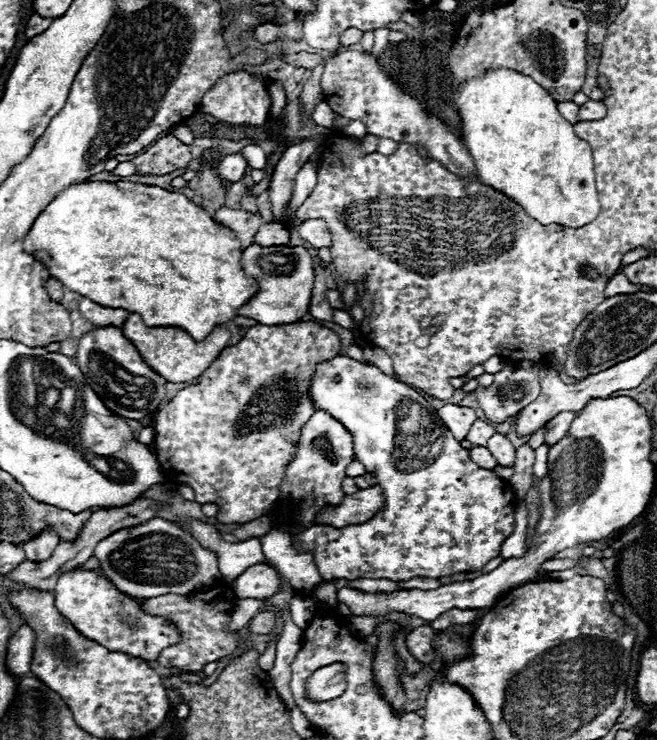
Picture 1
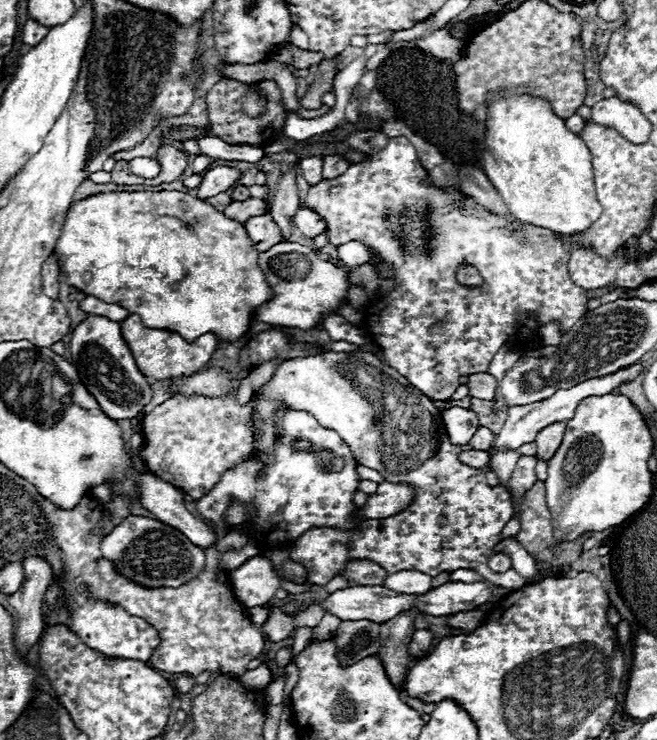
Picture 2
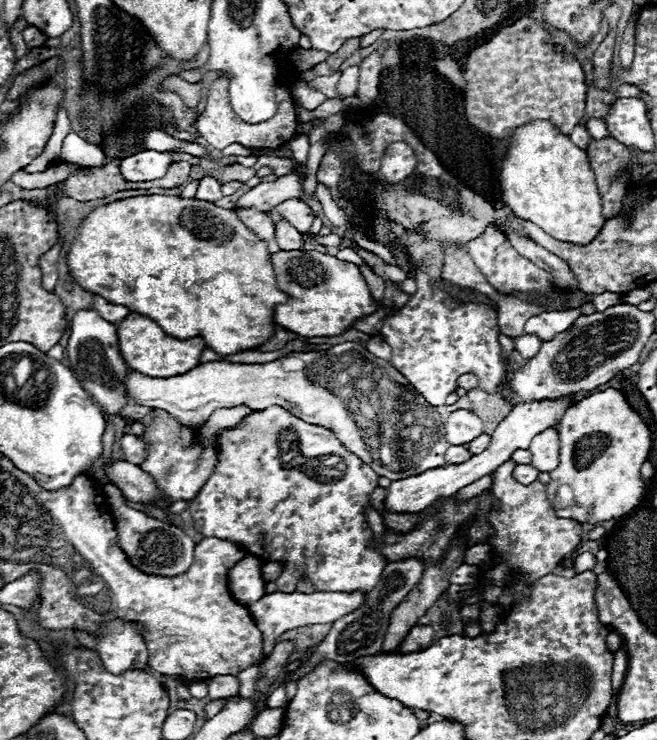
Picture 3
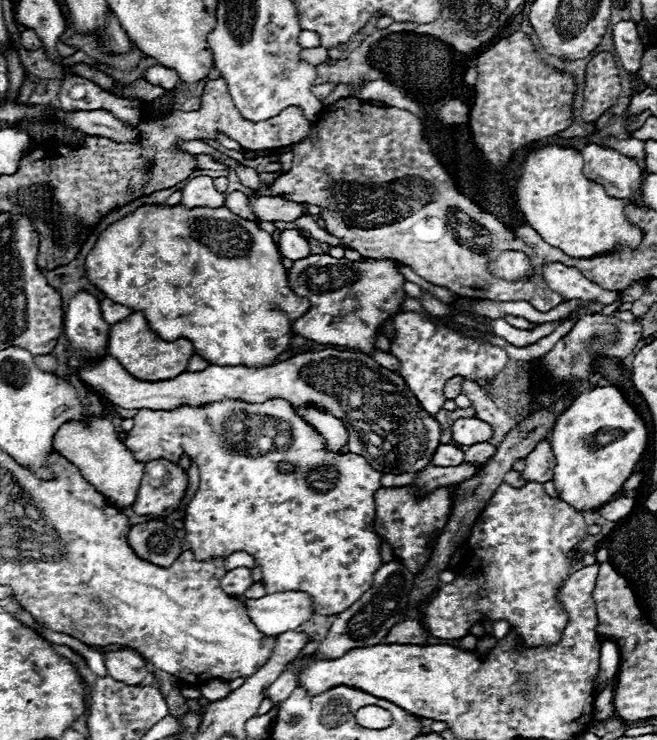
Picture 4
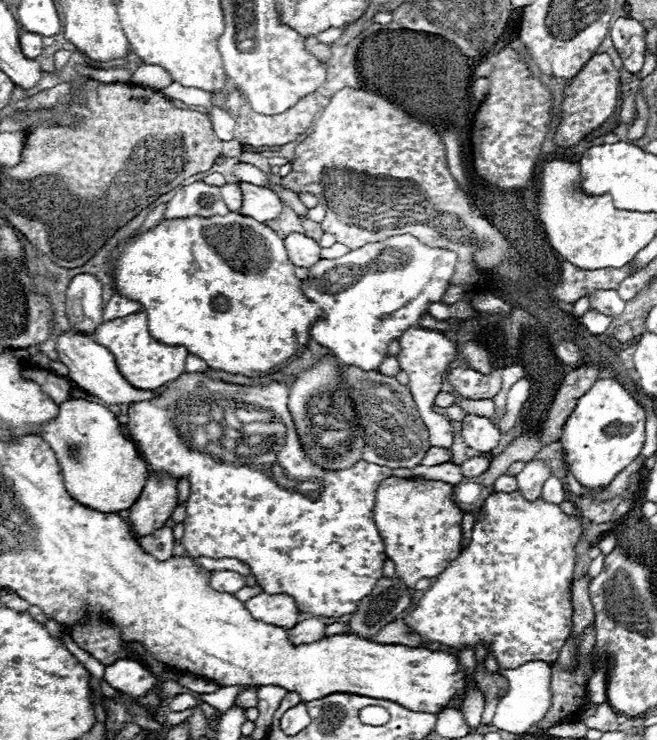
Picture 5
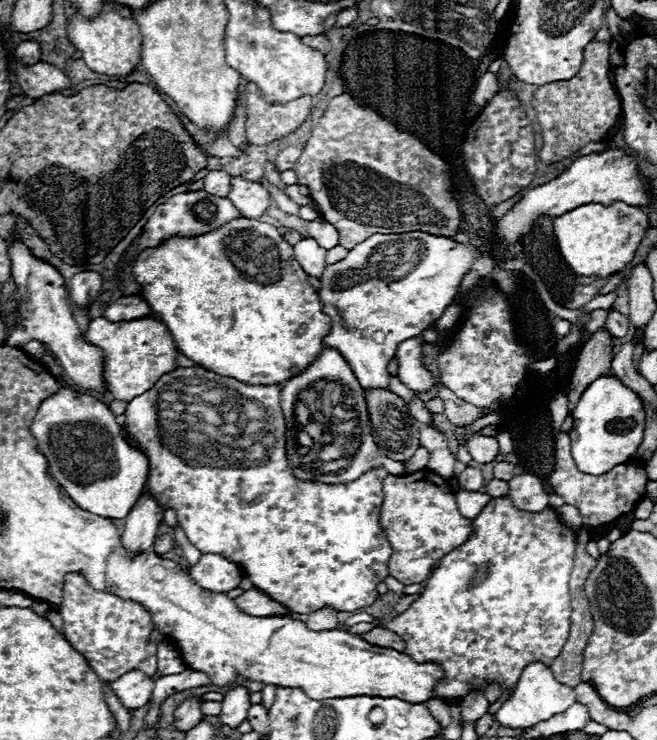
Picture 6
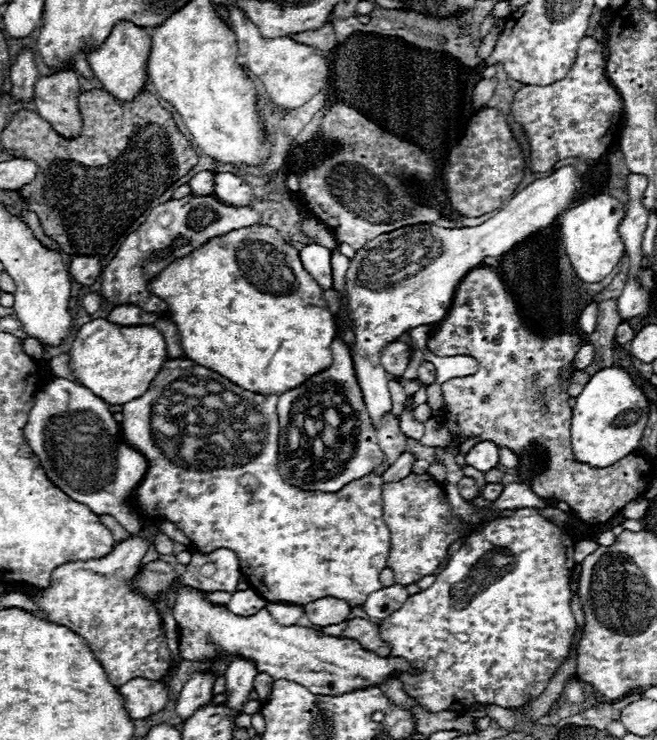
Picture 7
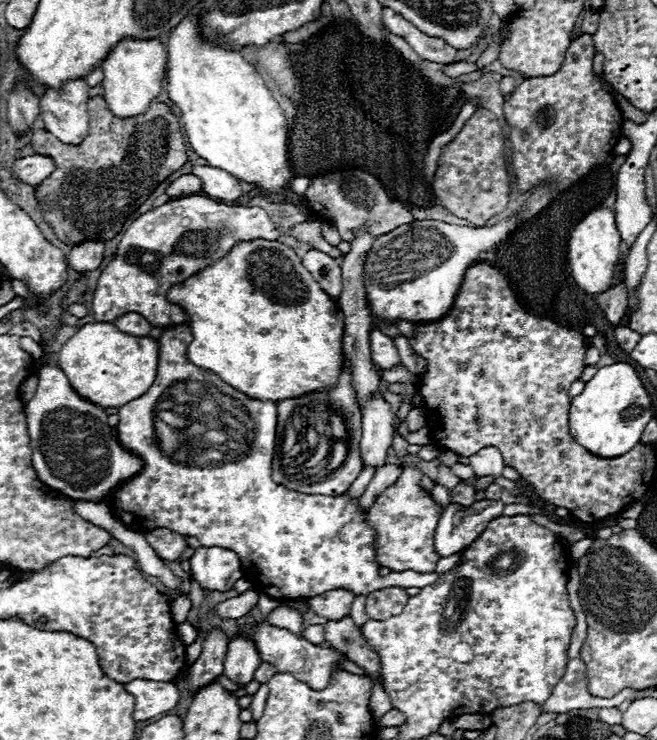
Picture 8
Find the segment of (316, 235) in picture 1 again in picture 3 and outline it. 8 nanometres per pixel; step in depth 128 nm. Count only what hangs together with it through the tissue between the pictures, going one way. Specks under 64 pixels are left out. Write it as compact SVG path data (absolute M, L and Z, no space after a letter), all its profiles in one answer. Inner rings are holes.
M294 198L276 204L270 212L280 214L284 220L288 220L292 226L296 226L296 230L300 230L302 234L310 230L312 220L316 216L316 212L308 204L304 204L302 200L294 200Z

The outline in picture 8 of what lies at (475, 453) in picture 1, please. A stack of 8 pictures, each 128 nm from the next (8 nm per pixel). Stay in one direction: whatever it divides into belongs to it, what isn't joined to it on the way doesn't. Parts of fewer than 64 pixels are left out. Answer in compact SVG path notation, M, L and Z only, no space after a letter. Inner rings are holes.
M386 464L386 466L382 466L382 468L374 474L374 478L372 478L372 482L368 484L366 492L360 496L360 500L358 500L360 508L362 508L364 512L368 512L370 506L374 504L374 500L376 500L388 486L392 486L392 484L396 482L396 478L400 476L400 472L402 472L402 466L398 466L398 464Z

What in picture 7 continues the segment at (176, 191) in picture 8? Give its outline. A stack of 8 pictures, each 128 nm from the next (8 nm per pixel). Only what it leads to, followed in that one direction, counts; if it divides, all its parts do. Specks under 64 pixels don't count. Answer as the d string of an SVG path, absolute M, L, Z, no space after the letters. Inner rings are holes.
M210 170L198 172L198 174L192 176L186 184L190 186L192 194L212 194L212 192L214 192L214 176L212 176Z

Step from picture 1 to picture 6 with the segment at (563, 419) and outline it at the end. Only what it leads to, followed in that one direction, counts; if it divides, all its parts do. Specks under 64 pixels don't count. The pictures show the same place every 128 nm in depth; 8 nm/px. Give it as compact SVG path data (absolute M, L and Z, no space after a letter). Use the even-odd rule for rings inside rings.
M520 474L508 480L508 494L506 494L512 504L518 510L528 510L528 512L542 512L546 510L548 504L548 494L542 486L542 480L534 474Z

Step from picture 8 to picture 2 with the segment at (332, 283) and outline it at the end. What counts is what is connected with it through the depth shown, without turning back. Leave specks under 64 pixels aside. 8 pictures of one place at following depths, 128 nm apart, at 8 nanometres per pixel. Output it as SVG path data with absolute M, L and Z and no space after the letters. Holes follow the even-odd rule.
M296 172L280 176L276 184L276 194L270 204L270 214L280 228L282 240L288 240L294 234L294 212L300 208L298 188L296 188Z

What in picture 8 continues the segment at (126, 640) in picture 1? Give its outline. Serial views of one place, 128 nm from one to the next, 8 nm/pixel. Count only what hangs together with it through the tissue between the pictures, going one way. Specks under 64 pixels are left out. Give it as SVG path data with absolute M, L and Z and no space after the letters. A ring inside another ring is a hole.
M132 680L124 688L136 698L134 720L148 720L158 714L164 714L174 708L180 698L180 692L172 682Z

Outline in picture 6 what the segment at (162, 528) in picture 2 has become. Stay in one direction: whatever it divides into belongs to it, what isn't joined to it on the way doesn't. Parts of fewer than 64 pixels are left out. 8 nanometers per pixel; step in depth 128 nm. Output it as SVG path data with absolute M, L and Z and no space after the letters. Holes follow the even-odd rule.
M168 534L158 536L158 538L154 540L154 544L152 544L152 552L156 552L158 556L162 556L162 554L170 552L172 548L174 548L174 540L172 540Z

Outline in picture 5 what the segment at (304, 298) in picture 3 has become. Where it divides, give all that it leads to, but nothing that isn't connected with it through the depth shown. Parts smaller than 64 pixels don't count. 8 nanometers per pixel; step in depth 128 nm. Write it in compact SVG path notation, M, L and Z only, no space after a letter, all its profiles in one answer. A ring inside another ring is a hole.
M410 234L390 236L382 242L366 244L358 250L352 250L342 258L316 262L316 266L308 268L310 278L302 280L304 294L314 300L320 310L326 312L326 320L316 322L310 330L312 340L330 348L334 356L346 366L356 366L364 372L380 370L380 364L388 356L390 342L400 340L410 326L420 326L420 318L428 312L430 304L442 302L446 290L450 288L456 262L458 258L452 250L430 248Z

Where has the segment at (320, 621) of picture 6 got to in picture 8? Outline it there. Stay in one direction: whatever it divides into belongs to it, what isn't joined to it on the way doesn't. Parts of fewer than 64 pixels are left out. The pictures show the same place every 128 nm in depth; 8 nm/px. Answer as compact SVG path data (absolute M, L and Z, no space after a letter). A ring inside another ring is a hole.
M340 588L340 590L330 590L330 592L310 598L310 608L318 616L326 616L328 620L336 620L336 618L348 616L352 602L354 602L354 594L346 588Z

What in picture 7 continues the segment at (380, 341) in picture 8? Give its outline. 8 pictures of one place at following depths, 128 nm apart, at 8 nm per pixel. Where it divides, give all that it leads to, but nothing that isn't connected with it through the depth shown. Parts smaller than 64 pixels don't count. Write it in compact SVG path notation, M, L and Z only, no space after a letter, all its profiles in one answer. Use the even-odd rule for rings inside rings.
M392 342L388 344L382 354L380 354L380 364L384 370L392 376L402 376L406 366L408 366L408 356L410 356L410 344L406 342Z

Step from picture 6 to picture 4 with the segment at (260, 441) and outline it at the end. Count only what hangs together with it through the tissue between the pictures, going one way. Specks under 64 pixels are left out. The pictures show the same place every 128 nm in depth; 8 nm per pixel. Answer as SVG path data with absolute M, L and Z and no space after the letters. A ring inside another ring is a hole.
M272 398L272 400L266 400L264 404L250 404L250 402L242 402L242 400L220 400L220 402L212 402L212 404L206 404L206 406L178 406L174 410L138 410L138 414L134 416L134 428L126 434L124 438L124 446L132 450L134 458L140 460L140 462L150 462L150 460L158 460L158 458L166 458L174 464L178 464L180 456L186 454L190 460L194 460L198 464L198 470L200 470L200 486L198 486L198 492L194 494L194 498L188 502L186 506L186 514L184 514L184 540L188 542L190 550L194 552L196 560L208 560L208 558L216 558L216 556L228 556L232 552L248 552L256 566L262 568L262 586L266 588L268 594L272 592L306 592L312 602L316 604L314 610L316 614L320 616L336 616L340 612L344 612L346 608L350 608L356 600L360 600L360 596L364 592L368 592L372 588L372 580L374 580L374 574L376 570L382 566L382 558L380 558L380 538L378 534L374 532L374 492L382 486L380 484L380 478L382 478L382 472L374 470L362 456L358 454L334 454L334 452L326 452L322 448L322 438L320 434L308 426L298 414L296 410L292 408L292 404L288 404L286 400L282 398ZM236 414L244 414L248 420L246 420L246 450L236 450L230 446L230 442L224 438L224 426L230 424L230 420L236 416ZM282 462L290 462L294 466L292 472L280 472L280 464ZM318 468L334 468L338 472L338 482L334 484L332 490L316 490L316 488L310 488L308 482L306 482L306 476L310 470L318 470Z

